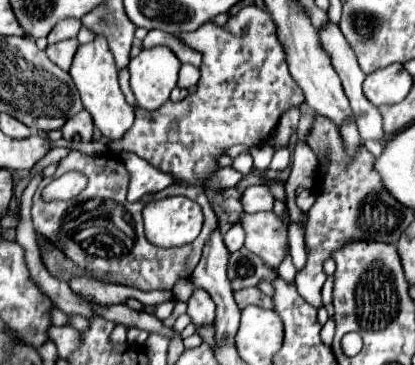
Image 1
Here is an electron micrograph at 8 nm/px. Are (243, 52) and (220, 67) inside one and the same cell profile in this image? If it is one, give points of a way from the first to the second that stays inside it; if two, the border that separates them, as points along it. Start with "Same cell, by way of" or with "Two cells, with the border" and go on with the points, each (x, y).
Same cell, by way of (234, 60)

